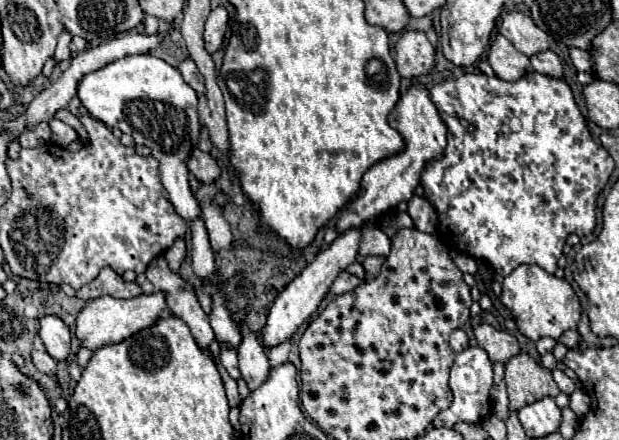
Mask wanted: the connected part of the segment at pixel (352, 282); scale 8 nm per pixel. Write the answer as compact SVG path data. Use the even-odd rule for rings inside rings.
M341 272L341 274L335 278L335 282L333 282L333 286L331 286L331 292L333 292L333 294L345 294L345 292L357 288L359 284L361 284L361 280L359 280L357 276L353 276L353 274L349 274L349 272Z

